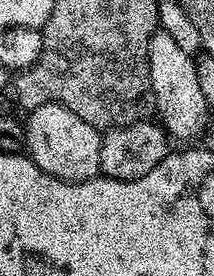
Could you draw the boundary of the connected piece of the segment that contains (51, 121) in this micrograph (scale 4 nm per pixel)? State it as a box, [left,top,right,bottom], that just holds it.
[24,102,102,182]

